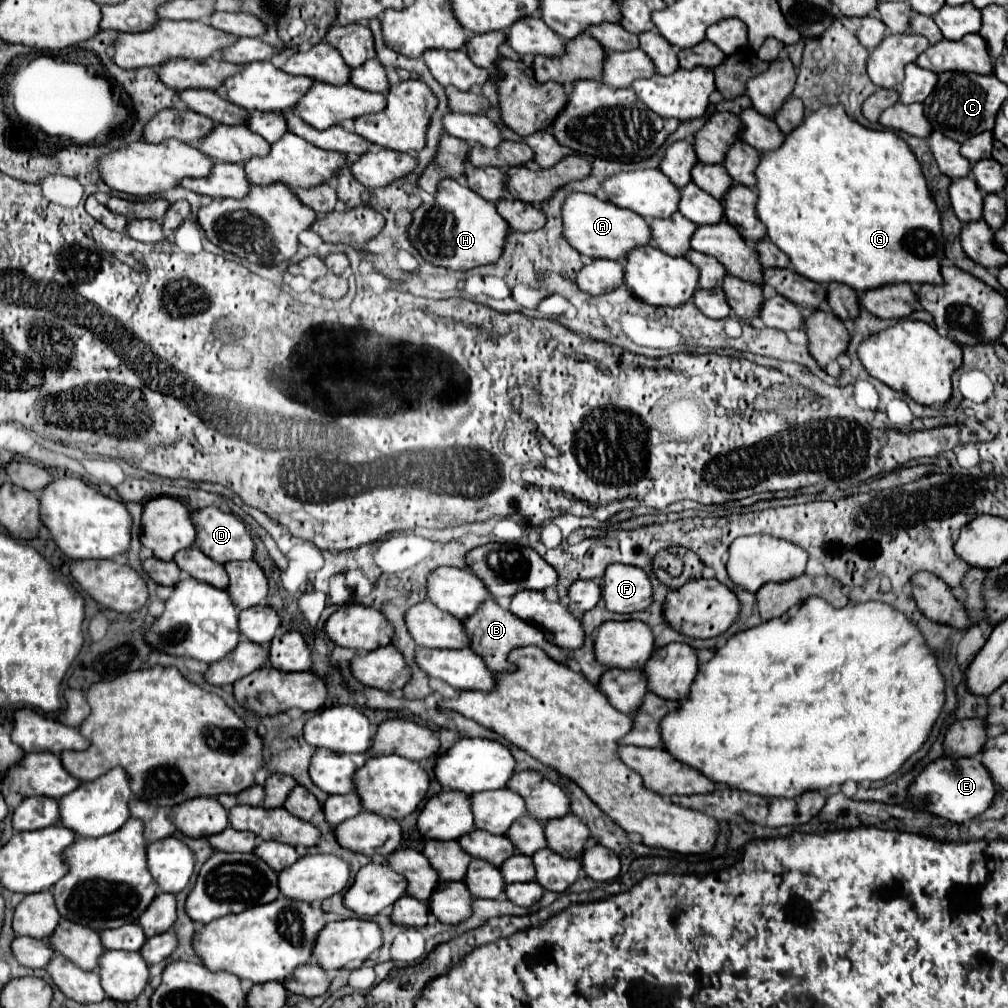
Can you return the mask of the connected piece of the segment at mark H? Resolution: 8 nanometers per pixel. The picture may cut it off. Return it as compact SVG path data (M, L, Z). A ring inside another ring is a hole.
M442 179L432 205L420 205L412 213L408 239L424 261L454 271L468 271L478 265L494 263L500 257L508 223L498 215L494 203L484 201L462 181Z

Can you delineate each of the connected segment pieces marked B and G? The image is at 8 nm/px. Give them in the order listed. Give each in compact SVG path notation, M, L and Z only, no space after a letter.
M496 601L486 603L484 611L478 611L472 619L464 619L464 625L468 627L468 633L472 635L472 651L476 651L484 661L488 661L488 667L492 667L492 671L496 671L496 673L514 673L516 665L508 661L508 655L512 649L526 647L526 645L536 645L542 651L546 651L554 661L568 663L568 651L566 649L550 643L542 629L522 621L520 617L516 617L508 609L502 609Z
M824 105L818 111L810 113L804 117L804 121L790 133L786 135L784 143L774 149L760 153L760 163L756 167L756 215L758 219L766 225L766 237L788 255L792 261L792 269L812 281L818 283L832 283L840 281L858 293L866 289L876 289L882 285L890 283L942 283L940 275L940 259L944 257L944 241L942 241L942 231L940 231L940 215L936 211L936 205L932 203L932 197L928 195L928 185L922 175L920 163L916 163L916 157L912 155L910 147L892 131L874 131L866 129L860 123L852 121L842 105Z

